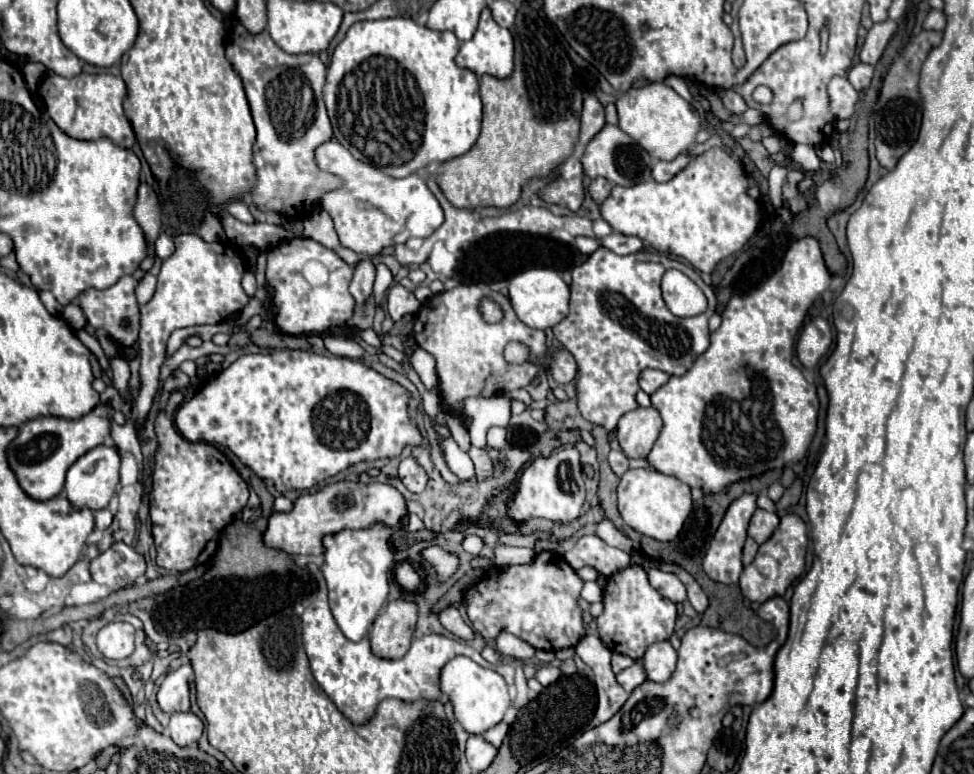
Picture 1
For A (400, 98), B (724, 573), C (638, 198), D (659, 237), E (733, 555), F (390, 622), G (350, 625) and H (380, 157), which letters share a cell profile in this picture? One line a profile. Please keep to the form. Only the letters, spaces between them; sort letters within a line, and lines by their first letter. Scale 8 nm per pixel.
A H
B E
C D
F
G

